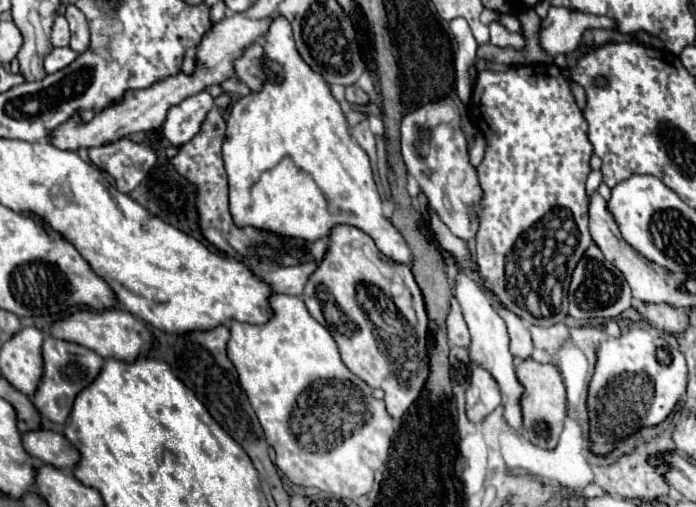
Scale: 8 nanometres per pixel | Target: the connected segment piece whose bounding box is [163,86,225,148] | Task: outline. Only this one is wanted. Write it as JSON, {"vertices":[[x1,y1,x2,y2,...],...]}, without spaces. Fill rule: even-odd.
{"vertices":[[209,86,207,90,195,94,193,98,187,98,181,104,169,108,163,124,165,138,177,148,189,142,199,132,207,112,213,108,213,98,221,96,223,92,225,90,221,86]]}

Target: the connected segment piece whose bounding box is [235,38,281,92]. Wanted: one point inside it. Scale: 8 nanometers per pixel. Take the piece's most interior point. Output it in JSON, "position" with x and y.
{"position":[252,68]}

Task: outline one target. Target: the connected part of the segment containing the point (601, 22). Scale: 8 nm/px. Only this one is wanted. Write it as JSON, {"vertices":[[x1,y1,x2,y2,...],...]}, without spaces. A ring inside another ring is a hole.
{"vertices":[[549,8,549,14,541,20,539,44,551,58,557,54,573,52,585,30,589,28,613,28,615,24,605,16,591,16,571,12,569,8]]}

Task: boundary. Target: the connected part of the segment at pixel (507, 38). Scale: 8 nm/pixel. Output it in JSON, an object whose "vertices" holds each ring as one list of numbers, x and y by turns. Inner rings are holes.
{"vertices":[[491,22,489,24,489,28,491,28,491,42,495,44,495,46,513,46,513,48,517,48,517,50,521,50,523,46,525,46,525,38,523,38,523,34,515,34,515,32,509,32,501,22]]}

